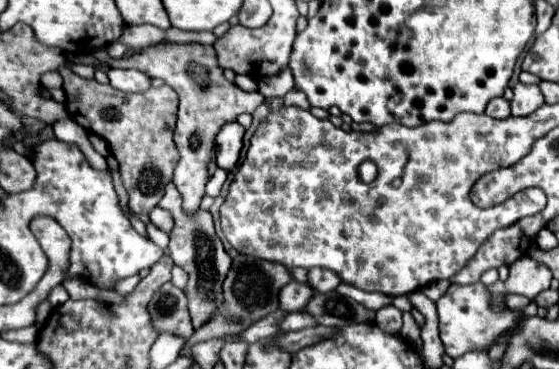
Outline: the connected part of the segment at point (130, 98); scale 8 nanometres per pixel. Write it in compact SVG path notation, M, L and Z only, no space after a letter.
M67 67L59 69L59 73L63 75L63 89L67 95L67 113L81 127L107 141L111 155L119 163L131 211L147 215L161 201L165 185L173 179L173 169L179 161L179 153L173 143L179 105L177 93L167 85L147 89L145 93L123 93L113 89L109 83L103 85L95 79L83 79Z

